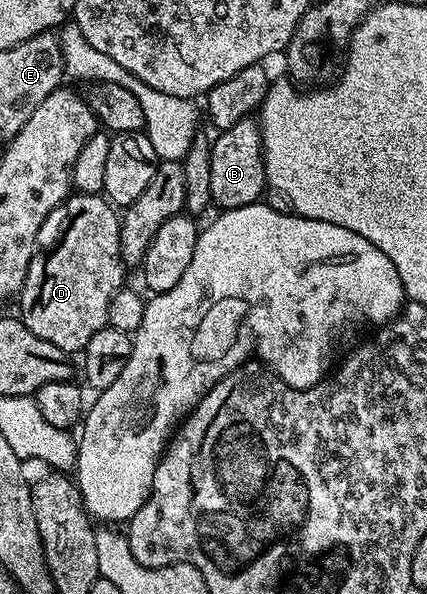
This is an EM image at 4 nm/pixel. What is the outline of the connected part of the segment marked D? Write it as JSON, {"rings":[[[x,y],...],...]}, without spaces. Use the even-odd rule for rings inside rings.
{"rings":[[[94,193],[72,195],[62,206],[63,213],[64,234],[60,242],[45,257],[37,255],[30,263],[18,294],[18,316],[27,329],[38,335],[38,339],[46,339],[46,343],[54,343],[54,347],[62,347],[62,351],[76,355],[108,325],[110,299],[114,299],[119,289],[125,288],[126,266],[120,250],[120,217],[111,201]]]}

